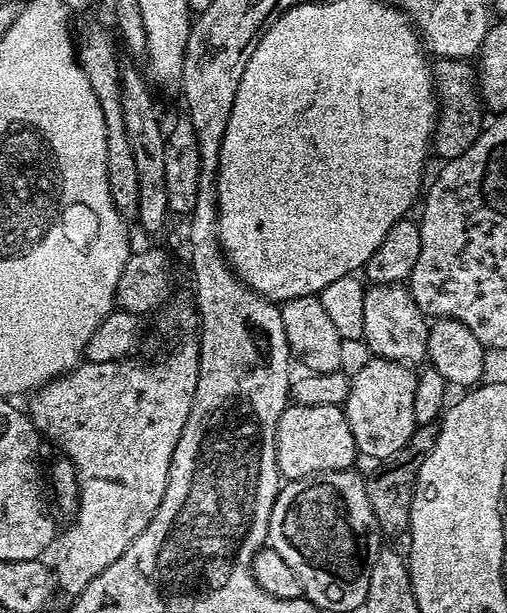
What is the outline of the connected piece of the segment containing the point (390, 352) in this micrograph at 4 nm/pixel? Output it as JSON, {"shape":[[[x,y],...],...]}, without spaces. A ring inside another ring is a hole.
{"shape":[[[404,283],[366,287],[363,298],[363,344],[373,351],[370,353],[374,357],[416,365],[416,360],[426,359],[428,337],[427,317],[419,310],[415,298]]]}

